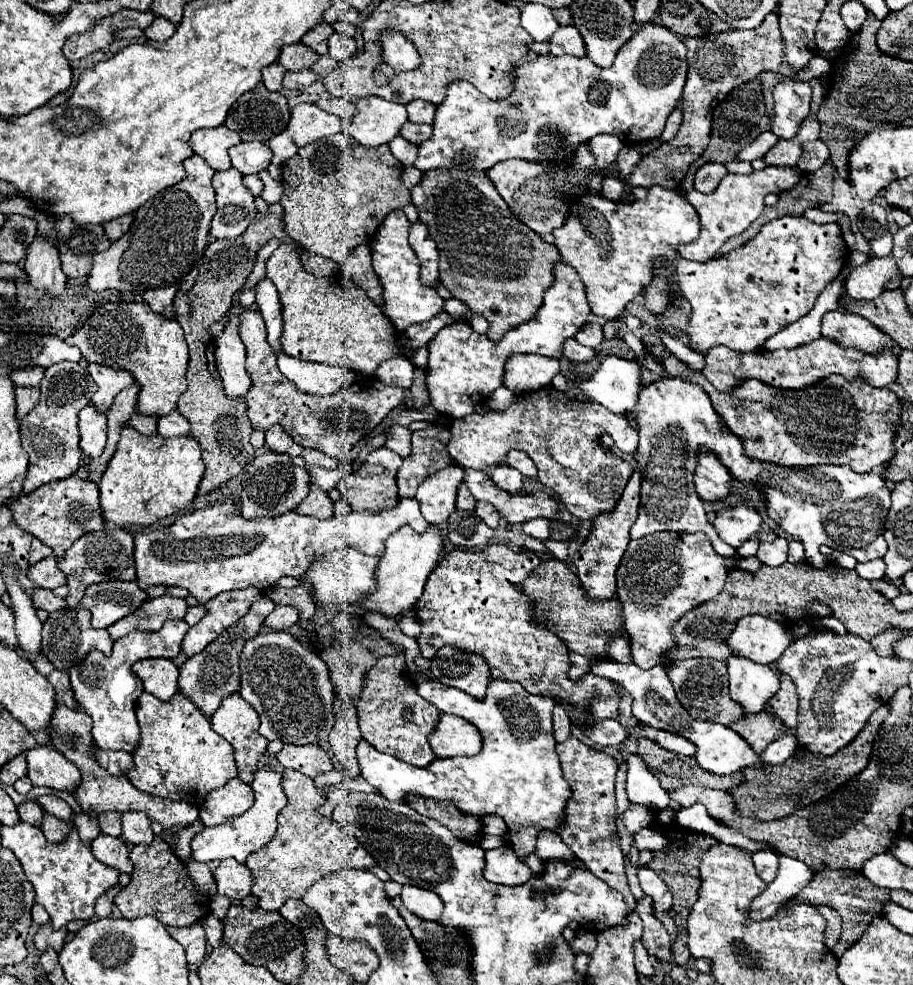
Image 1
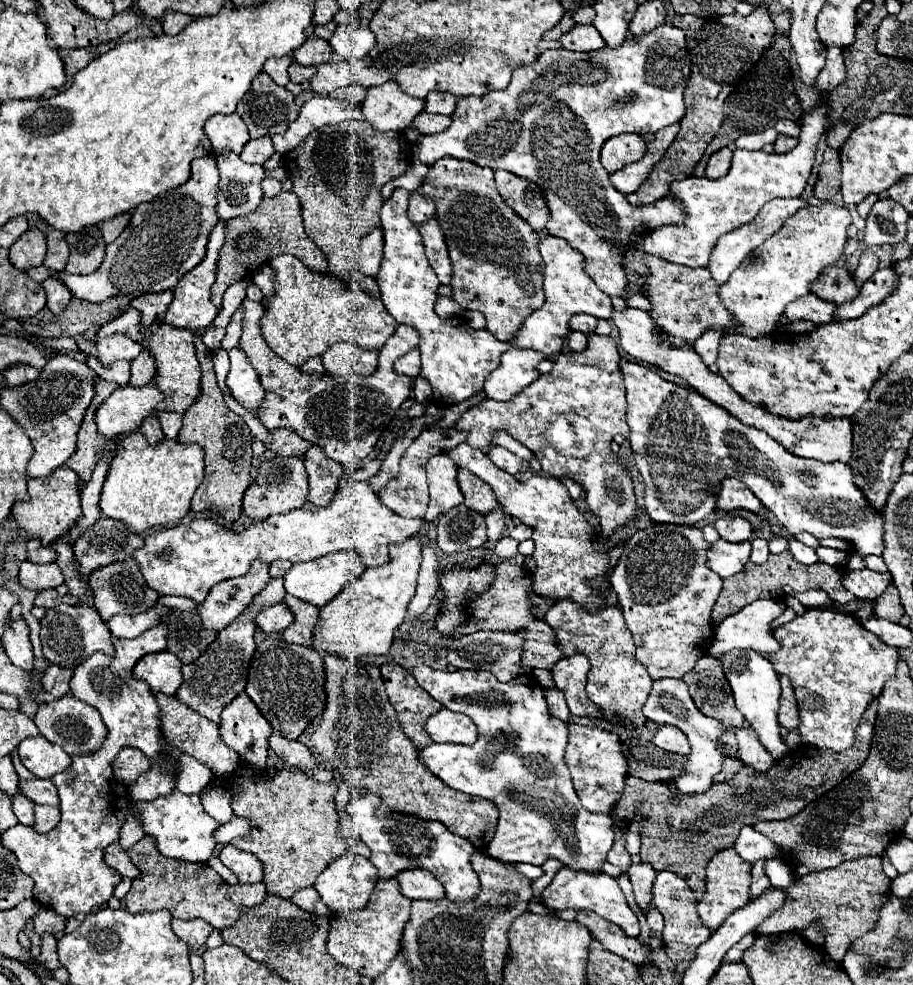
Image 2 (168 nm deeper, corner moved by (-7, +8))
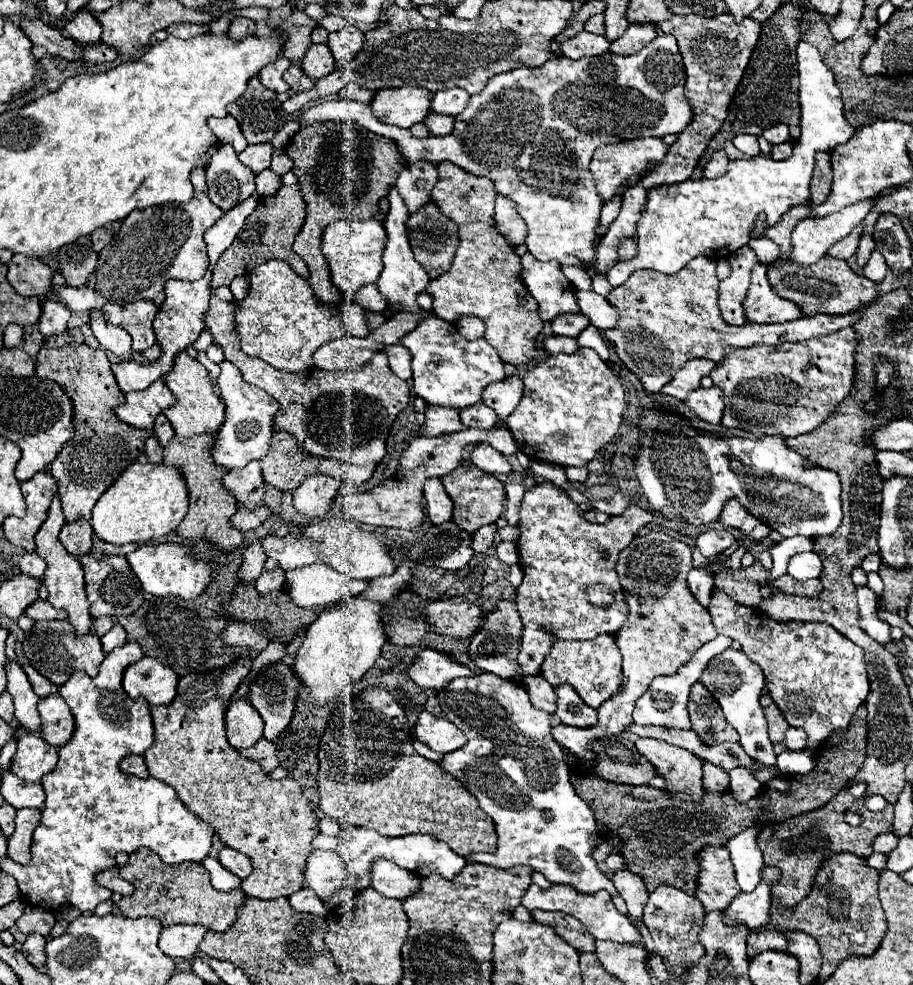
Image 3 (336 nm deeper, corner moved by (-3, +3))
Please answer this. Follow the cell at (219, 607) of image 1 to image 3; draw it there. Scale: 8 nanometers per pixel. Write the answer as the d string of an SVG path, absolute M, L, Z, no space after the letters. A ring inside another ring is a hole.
M254 537L244 551L244 561L242 561L242 567L238 571L238 579L240 581L256 581L256 577L264 569L264 561L266 561L266 555L264 555L264 549L260 545L260 539Z

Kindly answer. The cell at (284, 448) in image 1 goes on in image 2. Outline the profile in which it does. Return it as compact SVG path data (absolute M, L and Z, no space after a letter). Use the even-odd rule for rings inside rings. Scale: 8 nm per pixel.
M276 428L276 430L272 430L272 436L274 436L274 442L270 444L270 448L278 456L302 458L306 454L306 450L312 446L308 440L300 438L294 430L288 430L288 428Z

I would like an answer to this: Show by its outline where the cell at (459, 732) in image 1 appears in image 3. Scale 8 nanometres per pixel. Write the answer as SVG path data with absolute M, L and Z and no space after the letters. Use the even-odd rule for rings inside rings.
M426 711L420 713L416 725L414 725L414 733L416 739L426 743L430 749L440 751L440 753L450 753L456 751L460 747L464 747L464 733L460 733L460 729L456 729L456 725L452 725L448 719L444 717L434 717Z

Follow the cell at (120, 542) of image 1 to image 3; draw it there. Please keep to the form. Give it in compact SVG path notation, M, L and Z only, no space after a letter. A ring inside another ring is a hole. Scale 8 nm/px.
M100 541L100 545L96 549L92 549L92 553L96 551L98 555L128 555L128 553L132 553L136 549L138 549L136 543L128 543L128 545L106 545L104 541Z

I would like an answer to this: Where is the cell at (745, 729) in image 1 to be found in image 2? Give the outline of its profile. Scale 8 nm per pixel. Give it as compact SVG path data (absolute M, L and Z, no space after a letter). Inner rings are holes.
M736 728L738 738L738 758L760 772L768 770L774 764L774 758L768 754L768 750L762 746L758 734L752 728Z

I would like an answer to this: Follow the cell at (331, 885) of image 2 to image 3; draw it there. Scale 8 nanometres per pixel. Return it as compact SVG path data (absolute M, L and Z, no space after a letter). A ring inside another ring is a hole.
M312 851L304 865L304 879L306 887L316 891L320 899L332 895L344 885L346 879L342 857L334 851Z

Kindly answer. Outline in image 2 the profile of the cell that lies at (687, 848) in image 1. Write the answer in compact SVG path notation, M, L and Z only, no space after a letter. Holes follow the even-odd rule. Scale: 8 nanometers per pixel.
M872 700L872 704L864 712L862 722L860 722L860 726L856 730L856 742L854 742L852 748L848 748L848 752L832 752L832 750L812 748L812 746L802 744L800 748L788 752L784 758L776 760L770 770L756 772L754 768L744 766L732 780L726 780L726 782L720 782L720 784L712 784L712 788L708 792L700 794L700 796L680 796L680 792L672 790L664 782L646 782L646 780L638 780L636 776L628 776L626 788L622 792L622 798L618 800L618 804L616 804L616 808L612 810L610 816L614 820L630 822L634 812L640 812L646 818L644 826L640 828L640 836L642 836L640 858L642 858L642 862L652 864L654 870L672 870L674 874L684 878L694 892L704 892L704 882L706 882L704 868L706 868L708 860L720 848L734 846L736 836L738 836L738 832L740 832L740 828L744 824L752 826L752 824L756 824L760 820L790 818L796 812L800 812L806 804L810 804L812 800L816 800L818 796L822 796L824 792L834 788L842 780L842 770L850 774L856 768L860 768L860 764L864 764L864 760L866 760L866 756L870 752L870 742L872 742L872 734L874 734L876 714L878 714L878 700Z

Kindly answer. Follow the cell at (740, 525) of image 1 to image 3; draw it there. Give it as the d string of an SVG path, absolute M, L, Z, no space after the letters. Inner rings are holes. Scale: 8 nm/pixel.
M710 529L696 537L696 547L704 557L714 557L732 547L734 537L726 529Z

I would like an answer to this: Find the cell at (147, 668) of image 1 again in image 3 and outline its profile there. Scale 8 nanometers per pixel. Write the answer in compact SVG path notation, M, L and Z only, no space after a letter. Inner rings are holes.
M142 657L126 667L122 677L124 691L136 699L144 697L150 705L170 705L176 695L178 675L154 657Z

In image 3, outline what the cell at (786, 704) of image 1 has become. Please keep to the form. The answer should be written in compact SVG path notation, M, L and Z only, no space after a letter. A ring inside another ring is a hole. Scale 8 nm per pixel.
M762 693L762 697L760 697L760 705L762 705L762 711L764 711L766 721L768 721L770 741L772 741L772 743L784 741L784 733L786 733L786 729L788 729L790 725L784 721L784 717L782 717L782 713L776 709L776 705L772 705L768 693Z

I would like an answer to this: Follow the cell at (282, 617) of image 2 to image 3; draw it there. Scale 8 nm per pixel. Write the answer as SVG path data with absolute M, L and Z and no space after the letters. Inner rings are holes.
M230 623L220 633L220 639L230 647L248 647L254 651L264 651L268 645L268 641L264 641L264 635L256 629L256 625Z

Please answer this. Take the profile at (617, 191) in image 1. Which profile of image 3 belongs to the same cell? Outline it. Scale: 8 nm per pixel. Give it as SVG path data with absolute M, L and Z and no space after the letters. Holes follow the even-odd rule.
M618 195L618 197L610 199L610 203L606 203L606 205L604 205L602 215L600 215L600 223L598 223L598 227L596 227L596 235L598 235L600 239L606 235L606 231L608 231L608 227L610 227L610 223L618 217L618 211L620 211L620 201L622 201L622 197Z

